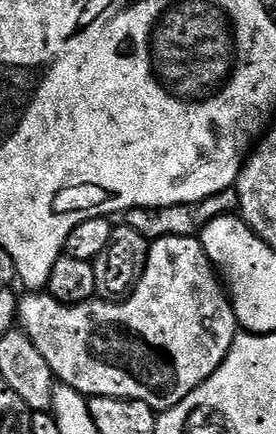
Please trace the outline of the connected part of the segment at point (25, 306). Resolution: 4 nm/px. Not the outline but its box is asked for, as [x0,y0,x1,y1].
[17,236,240,412]

